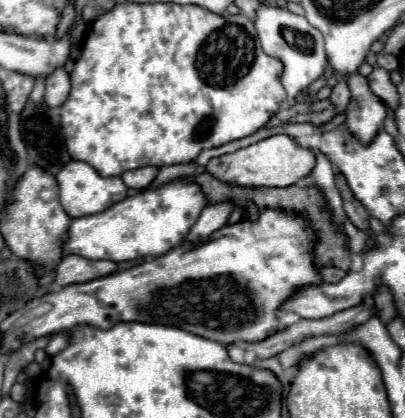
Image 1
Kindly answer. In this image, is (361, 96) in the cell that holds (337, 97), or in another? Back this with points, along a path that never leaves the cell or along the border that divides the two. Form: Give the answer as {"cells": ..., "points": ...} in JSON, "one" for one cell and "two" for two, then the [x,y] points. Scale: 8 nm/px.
{"cells":"two","points":[[345,79],[345,81],[348,83],[348,86],[350,87],[351,92],[351,100],[350,104],[348,104],[347,111]]}

